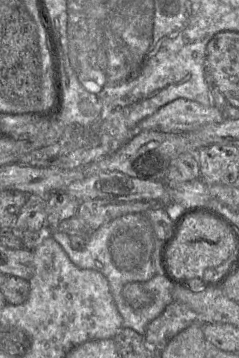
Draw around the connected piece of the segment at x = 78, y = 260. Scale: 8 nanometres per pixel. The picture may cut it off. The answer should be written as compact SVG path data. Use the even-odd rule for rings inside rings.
M145 213L126 214L103 224L91 233L89 241L81 249L71 246L69 234L66 232L53 232L51 236L77 267L98 271L106 277L117 310L123 319L123 327L144 335L148 324L173 302L173 286L163 274L159 264L160 241L156 238ZM130 282L143 283L143 288L153 295L154 301L151 305L142 309L133 309L125 301L122 290Z

